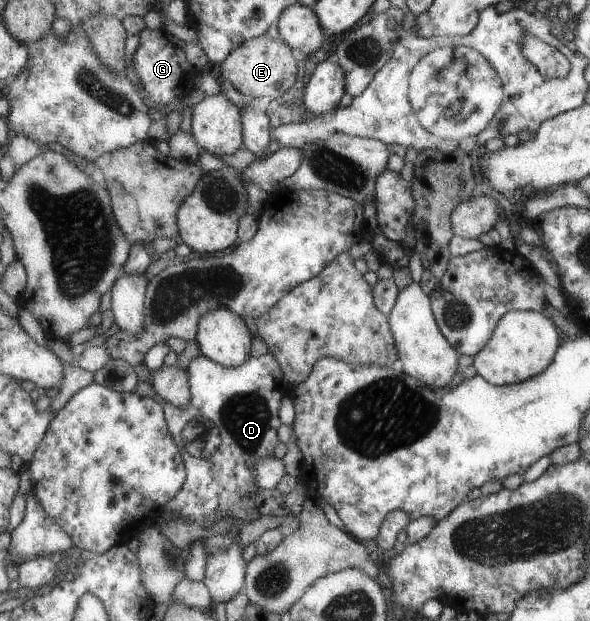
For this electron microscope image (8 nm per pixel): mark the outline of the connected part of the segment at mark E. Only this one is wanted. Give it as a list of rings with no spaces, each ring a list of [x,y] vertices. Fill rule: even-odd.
[[[268,33],[248,40],[236,48],[220,64],[224,78],[242,94],[278,99],[296,86],[299,78],[299,64],[293,58],[292,46],[283,38],[273,38]]]

